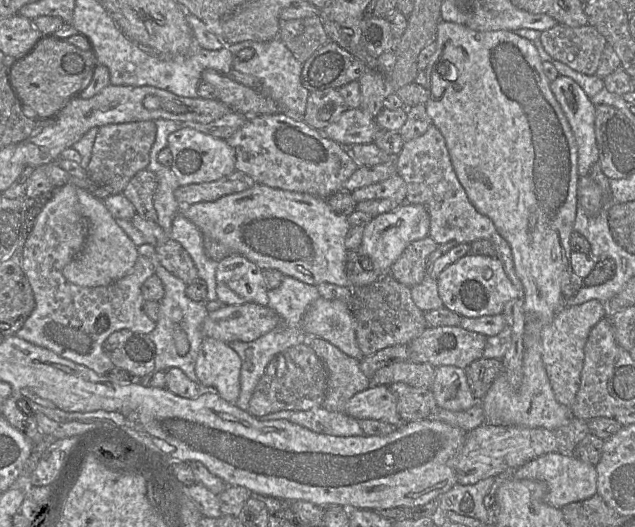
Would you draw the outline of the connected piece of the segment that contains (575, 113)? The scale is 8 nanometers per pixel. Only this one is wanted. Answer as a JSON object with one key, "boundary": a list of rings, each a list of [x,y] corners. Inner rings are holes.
{"boundary":[[[559,75],[550,83],[556,100],[559,102],[574,134],[578,147],[579,177],[590,174],[591,167],[599,159],[599,152],[595,136],[595,106],[583,89],[571,78]]]}

